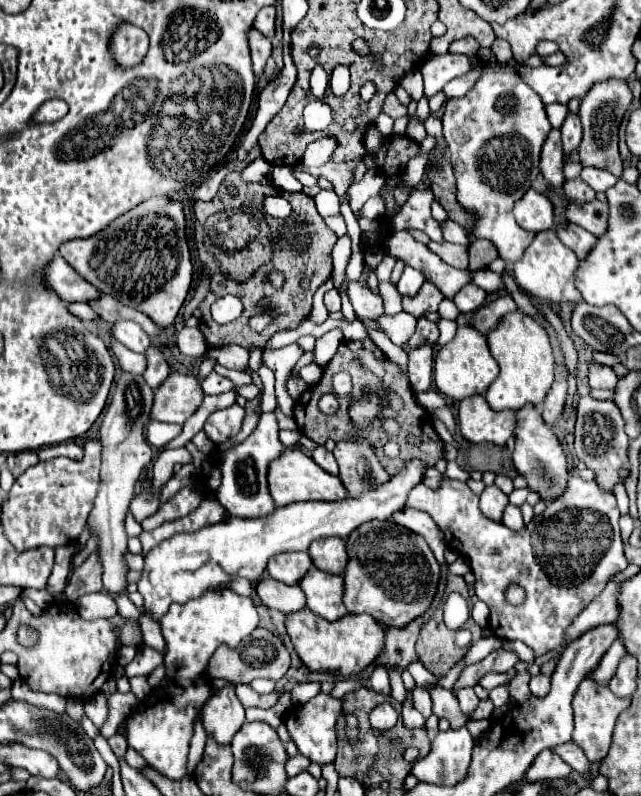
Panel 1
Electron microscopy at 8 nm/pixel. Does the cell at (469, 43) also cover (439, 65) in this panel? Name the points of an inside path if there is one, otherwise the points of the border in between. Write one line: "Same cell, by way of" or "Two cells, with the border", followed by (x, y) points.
Two cells, with the border (449, 51), (452, 54), (463, 54), (469, 57), (476, 58)

